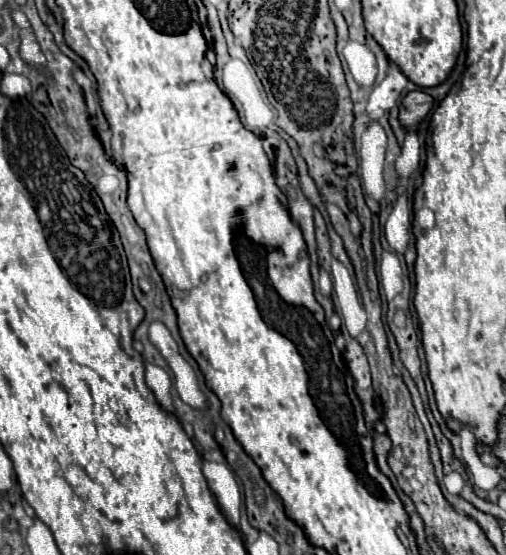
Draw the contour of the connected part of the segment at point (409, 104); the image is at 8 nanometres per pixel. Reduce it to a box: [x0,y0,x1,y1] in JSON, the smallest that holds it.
[400,89,432,131]

